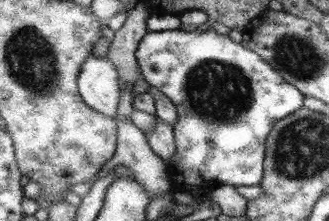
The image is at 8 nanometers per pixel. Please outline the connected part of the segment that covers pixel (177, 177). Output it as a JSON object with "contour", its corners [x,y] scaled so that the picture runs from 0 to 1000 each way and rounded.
{"contour":[[[550,131],[535,136],[489,136],[474,145],[441,145],[441,158],[429,167],[416,222],[410,235],[413,299],[419,303],[429,339],[435,344],[453,394],[483,407],[489,425],[502,430],[508,448],[532,480],[538,543],[526,561],[523,593],[532,638],[532,688],[514,724],[508,747],[511,783],[517,792],[517,833],[526,855],[568,860],[574,869],[593,869],[593,878],[611,864],[629,864],[632,851],[672,828],[672,837],[739,837],[739,846],[757,846],[757,837],[781,837],[799,810],[802,792],[802,638],[815,602],[827,593],[830,561],[839,548],[860,543],[863,529],[884,525],[891,507],[915,493],[915,457],[924,457],[924,434],[915,430],[912,407],[900,398],[888,376],[869,371],[827,299],[815,294],[790,244],[769,240],[769,226],[745,222],[745,208],[733,195],[714,195],[690,167],[690,154],[660,154],[647,131],[638,136],[590,136],[565,145]]]}

